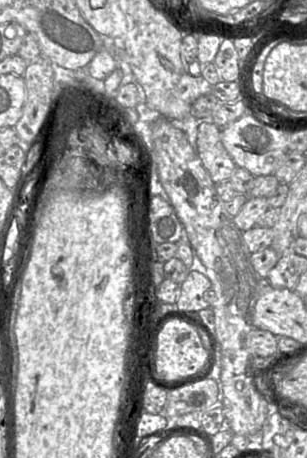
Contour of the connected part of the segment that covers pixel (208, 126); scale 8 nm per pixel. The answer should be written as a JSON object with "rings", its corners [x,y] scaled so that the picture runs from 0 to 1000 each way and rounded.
{"rings":[[[651,266],[642,336],[697,400],[739,393],[772,365],[720,308],[720,279],[694,266]]]}

